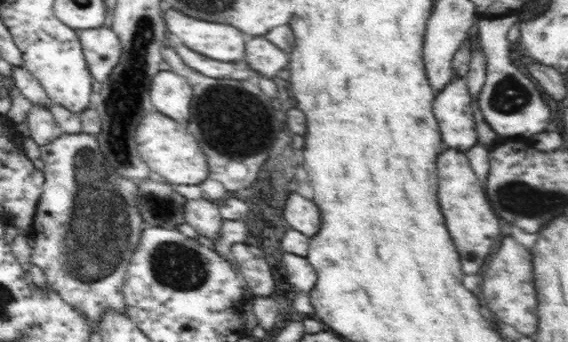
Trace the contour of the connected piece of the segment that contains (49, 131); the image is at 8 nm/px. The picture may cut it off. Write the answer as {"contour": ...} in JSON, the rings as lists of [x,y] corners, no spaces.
{"contour":[[[31,104],[31,108],[26,115],[31,138],[39,146],[50,144],[63,133],[51,111],[39,104]]]}

